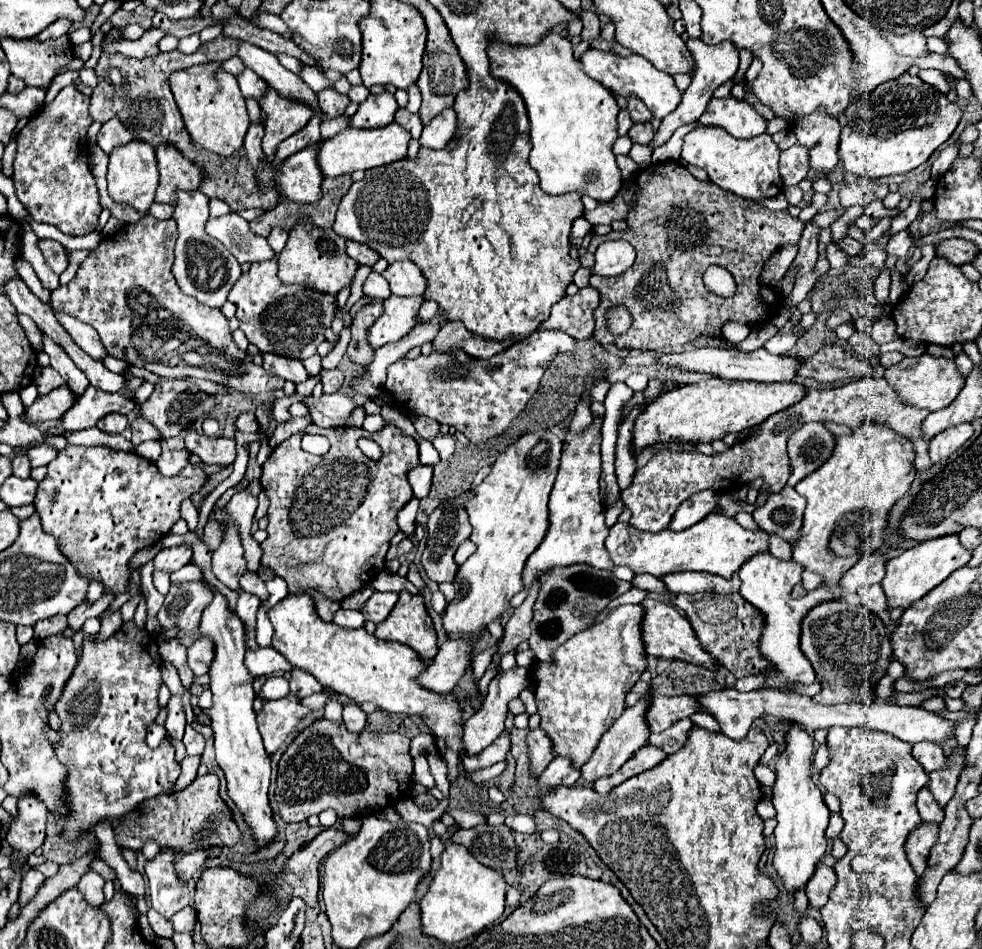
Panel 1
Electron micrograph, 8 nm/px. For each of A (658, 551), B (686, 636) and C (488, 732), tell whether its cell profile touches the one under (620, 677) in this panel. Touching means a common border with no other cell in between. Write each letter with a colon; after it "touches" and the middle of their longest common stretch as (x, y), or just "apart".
A: apart
B: touches (641, 629)
C: touches (530, 675)

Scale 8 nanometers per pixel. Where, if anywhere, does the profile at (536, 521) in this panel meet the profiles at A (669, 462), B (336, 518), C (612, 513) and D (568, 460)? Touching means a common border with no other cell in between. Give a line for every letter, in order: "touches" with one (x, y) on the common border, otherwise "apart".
A: apart
B: apart
C: apart
D: touches (548, 516)

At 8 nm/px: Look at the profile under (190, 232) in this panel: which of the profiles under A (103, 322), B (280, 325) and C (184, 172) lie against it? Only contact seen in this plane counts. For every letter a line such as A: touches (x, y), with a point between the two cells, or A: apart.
A: touches (173, 275)
B: touches (232, 286)
C: touches (182, 191)

